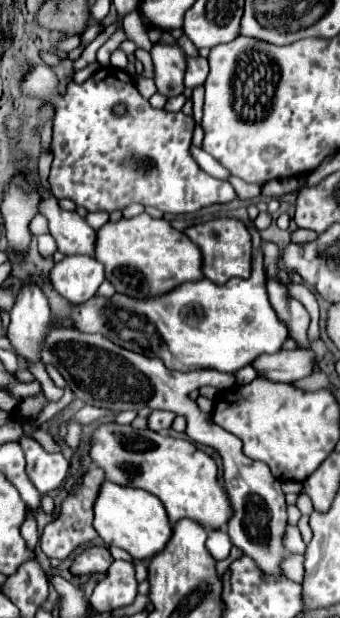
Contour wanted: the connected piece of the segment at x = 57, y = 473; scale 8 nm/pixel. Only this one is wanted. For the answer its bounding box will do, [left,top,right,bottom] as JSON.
[20,438,68,494]

